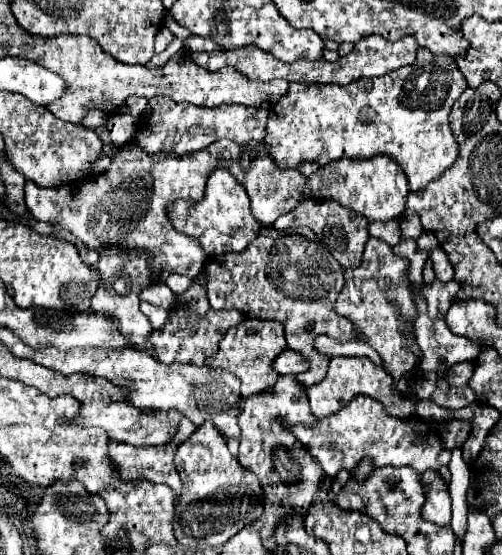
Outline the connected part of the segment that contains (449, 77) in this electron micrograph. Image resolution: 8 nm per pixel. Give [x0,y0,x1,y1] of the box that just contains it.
[263,47,467,191]

